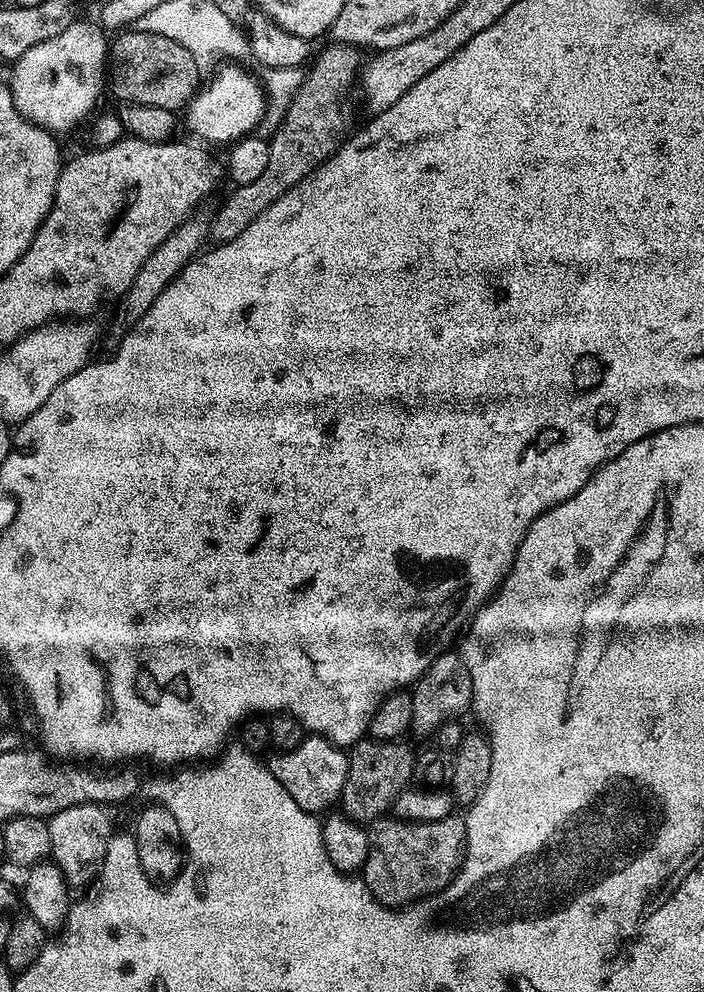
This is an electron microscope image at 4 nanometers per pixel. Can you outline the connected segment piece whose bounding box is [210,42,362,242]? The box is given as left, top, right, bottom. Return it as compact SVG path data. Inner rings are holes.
M332 42L329 45L329 48L324 48L321 52L319 49L315 53L302 86L292 96L288 111L273 131L277 132L270 136L270 162L267 163L266 170L249 185L235 185L231 189L233 192L225 198L224 205L217 210L216 217L211 217L210 236L213 241L238 238L238 234L242 234L242 230L246 230L246 226L250 226L250 222L254 222L254 218L266 210L266 206L278 202L286 190L302 182L302 178L309 176L336 151L341 139L340 127L344 124L340 103L356 72L358 76L361 71L362 59L360 60L361 53L350 44Z

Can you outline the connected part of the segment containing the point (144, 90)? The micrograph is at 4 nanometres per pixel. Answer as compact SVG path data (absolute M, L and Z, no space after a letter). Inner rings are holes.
M138 31L119 33L110 48L110 90L129 105L150 105L172 111L183 109L199 91L202 70L181 43L166 35Z

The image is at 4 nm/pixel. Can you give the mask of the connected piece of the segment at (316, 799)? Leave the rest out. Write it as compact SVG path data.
M305 735L305 740L297 748L276 756L267 761L268 769L282 782L286 794L302 806L302 810L313 814L327 813L331 804L335 805L342 794L342 786L346 786L349 753L343 747L331 744L325 736Z

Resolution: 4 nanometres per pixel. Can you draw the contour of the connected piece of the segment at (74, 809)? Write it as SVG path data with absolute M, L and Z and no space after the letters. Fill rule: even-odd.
M75 804L48 820L50 842L52 843L51 859L60 868L69 889L84 888L100 875L100 865L106 858L108 839L114 835L112 820L99 804Z

